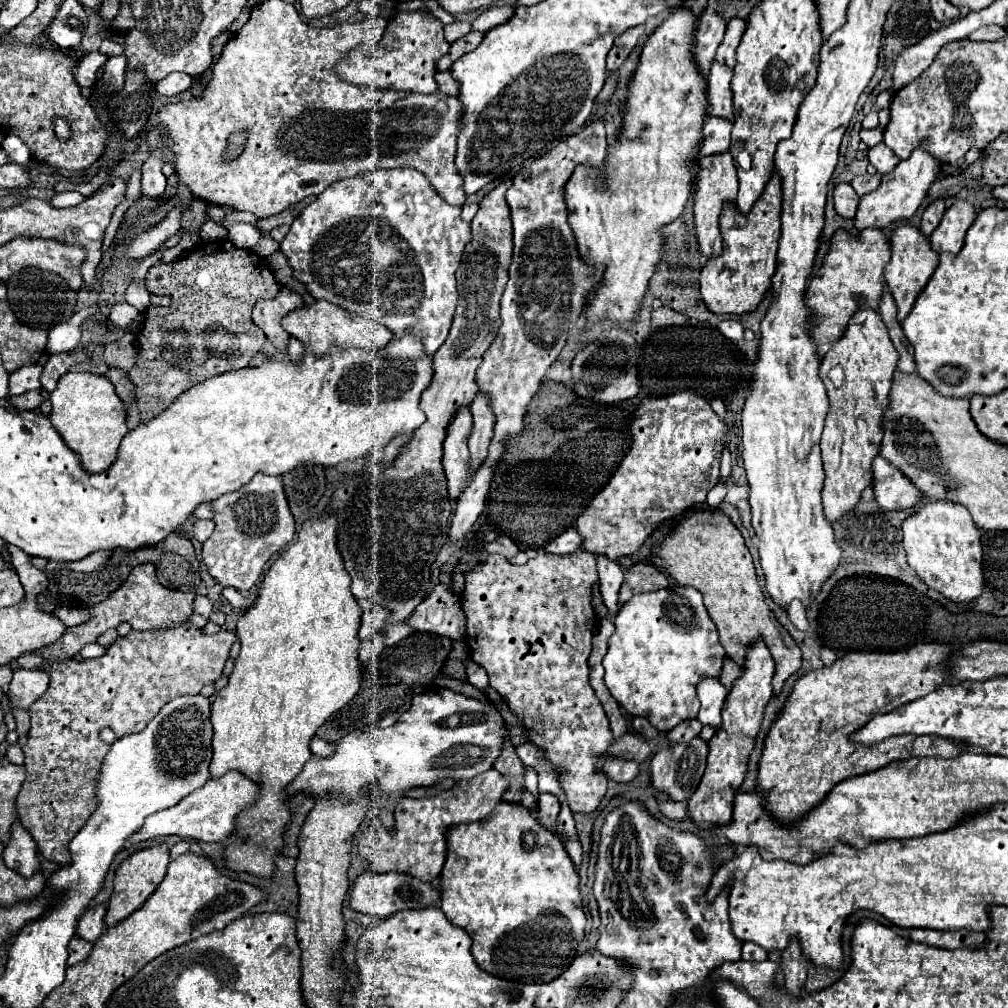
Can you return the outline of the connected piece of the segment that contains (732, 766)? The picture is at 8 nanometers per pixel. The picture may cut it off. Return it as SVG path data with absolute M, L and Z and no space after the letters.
M759 638L759 640L751 642L747 648L743 674L733 682L733 686L727 694L727 700L723 706L723 724L721 724L721 728L717 728L715 736L709 740L709 756L707 756L705 774L687 804L689 816L701 828L711 828L715 824L731 822L733 796L745 778L747 760L753 750L755 736L759 732L763 710L773 694L773 688L771 688L773 672L775 672L775 660L773 660L765 640Z

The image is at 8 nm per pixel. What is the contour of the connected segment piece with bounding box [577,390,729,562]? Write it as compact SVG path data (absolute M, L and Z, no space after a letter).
M691 390L663 396L657 400L643 400L637 408L637 416L631 424L633 444L627 456L621 460L617 474L605 484L605 488L589 502L583 514L577 518L579 534L583 538L581 548L593 554L605 554L618 562L639 550L645 538L659 526L661 520L673 518L683 510L707 498L707 492L717 484L719 458L727 440L727 426L711 410L709 402Z

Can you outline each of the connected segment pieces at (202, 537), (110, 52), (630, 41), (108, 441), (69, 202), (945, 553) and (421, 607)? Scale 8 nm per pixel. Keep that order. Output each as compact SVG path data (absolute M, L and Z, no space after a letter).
M197 520L193 524L193 536L199 540L199 542L205 542L213 532L213 520Z
M104 39L101 43L99 51L106 56L116 56L123 54L125 46L123 44L112 42Z
M635 26L635 28L629 28L629 30L621 32L615 38L613 48L607 54L607 68L617 70L623 64L623 60L627 58L627 54L631 54L631 50L637 46L637 42L643 34L645 34L645 26Z
M67 372L59 378L55 390L49 396L51 414L47 416L51 426L59 432L63 442L79 456L81 468L89 474L99 474L115 460L119 442L127 434L125 406L115 394L109 378L91 372Z
M59 192L49 200L49 204L53 208L69 208L69 206L75 206L81 202L83 202L83 196L79 192Z
M925 500L925 504L911 514L901 524L903 530L903 548L907 554L907 564L911 570L933 590L941 592L945 598L953 602L967 602L981 594L983 590L983 552L981 552L981 532L975 528L971 514L965 506L953 504L951 500Z
M437 584L401 624L407 624L413 632L435 632L451 640L465 638L465 616L447 584Z

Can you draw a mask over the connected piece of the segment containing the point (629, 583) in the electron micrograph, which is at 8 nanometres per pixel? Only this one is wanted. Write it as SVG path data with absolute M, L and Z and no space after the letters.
M635 564L625 570L625 582L619 592L619 604L625 604L635 594L655 592L655 590L661 590L667 586L669 586L667 576L661 574L657 568Z

